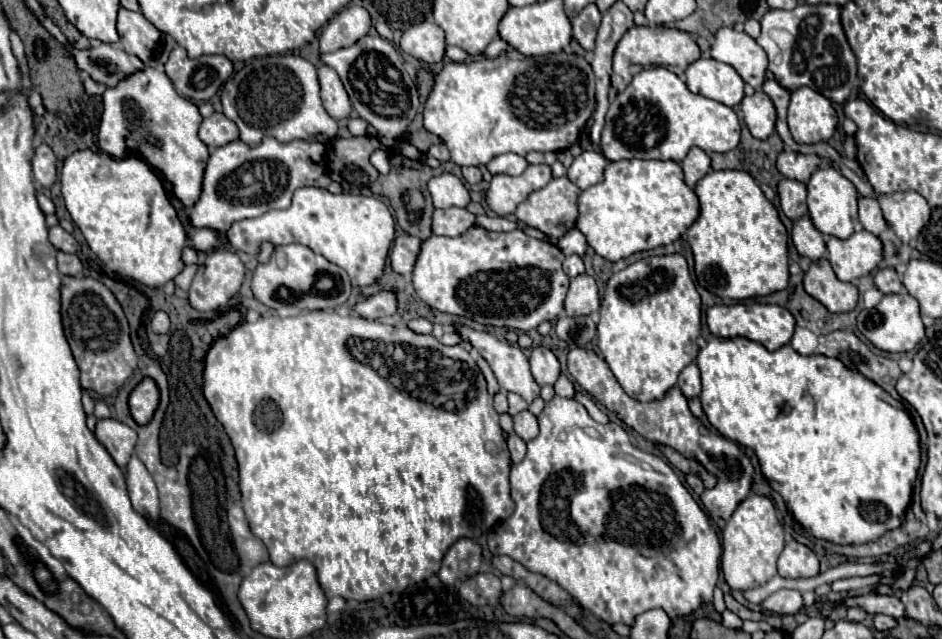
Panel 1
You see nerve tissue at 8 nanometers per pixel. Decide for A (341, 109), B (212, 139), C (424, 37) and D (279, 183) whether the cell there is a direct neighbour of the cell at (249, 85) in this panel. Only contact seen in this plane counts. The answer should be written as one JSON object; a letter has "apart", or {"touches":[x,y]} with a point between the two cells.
{"A":{"touches":[321,98]},"B":{"touches":[231,121]},"C":"apart","D":{"touches":[282,141]}}

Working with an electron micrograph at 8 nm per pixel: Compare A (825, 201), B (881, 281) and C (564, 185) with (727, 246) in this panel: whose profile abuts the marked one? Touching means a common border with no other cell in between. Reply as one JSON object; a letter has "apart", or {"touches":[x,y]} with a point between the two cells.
{"A":"apart","B":"apart","C":"apart"}

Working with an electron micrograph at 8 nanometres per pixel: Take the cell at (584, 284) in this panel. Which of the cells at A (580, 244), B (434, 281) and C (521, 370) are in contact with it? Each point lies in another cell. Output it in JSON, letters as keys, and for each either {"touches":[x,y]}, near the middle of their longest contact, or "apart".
{"A":"apart","B":{"touches":[565,295]},"C":"apart"}

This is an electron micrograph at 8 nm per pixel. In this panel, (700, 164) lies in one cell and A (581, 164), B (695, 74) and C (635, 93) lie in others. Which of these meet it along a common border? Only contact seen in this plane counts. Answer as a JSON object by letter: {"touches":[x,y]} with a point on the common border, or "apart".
{"A":"apart","B":"apart","C":{"touches":[694,147]}}

